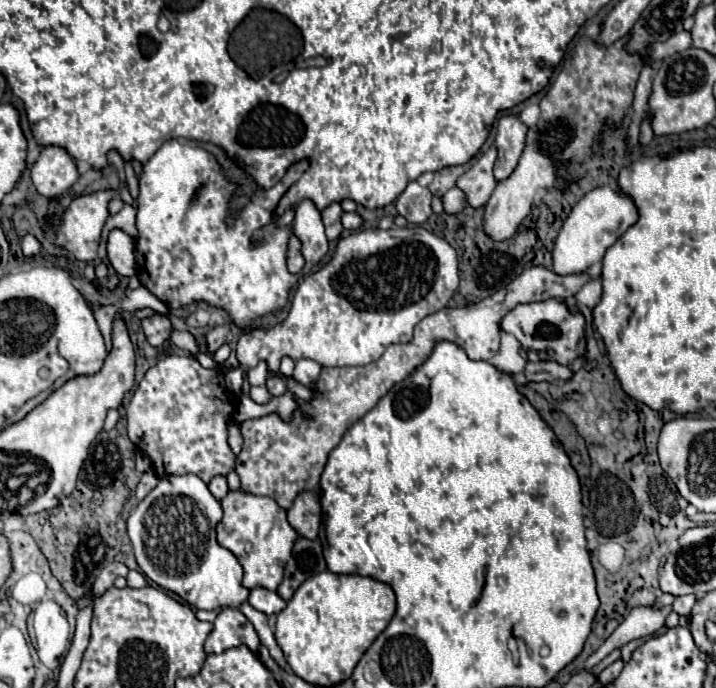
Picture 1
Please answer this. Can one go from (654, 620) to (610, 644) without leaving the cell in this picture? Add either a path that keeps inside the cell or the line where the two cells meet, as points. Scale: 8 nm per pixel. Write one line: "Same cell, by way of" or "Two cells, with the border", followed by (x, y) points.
Same cell, by way of (629, 628)

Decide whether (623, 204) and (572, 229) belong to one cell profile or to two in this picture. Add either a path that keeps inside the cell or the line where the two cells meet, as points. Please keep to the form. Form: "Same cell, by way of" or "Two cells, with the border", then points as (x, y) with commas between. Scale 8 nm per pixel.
Same cell, by way of (599, 223)

